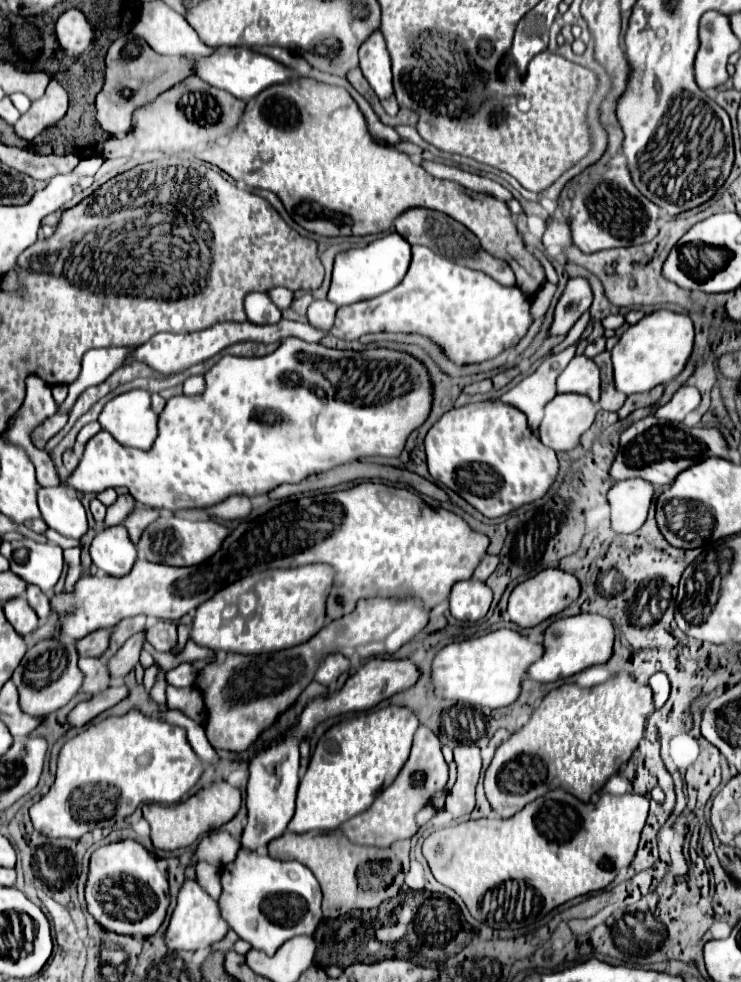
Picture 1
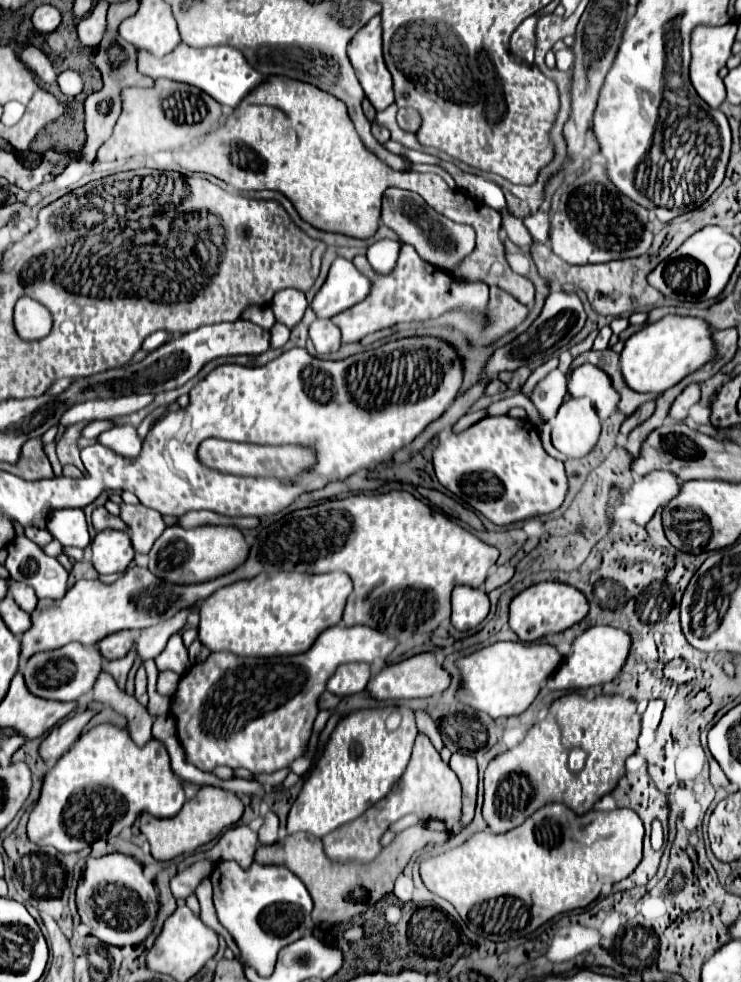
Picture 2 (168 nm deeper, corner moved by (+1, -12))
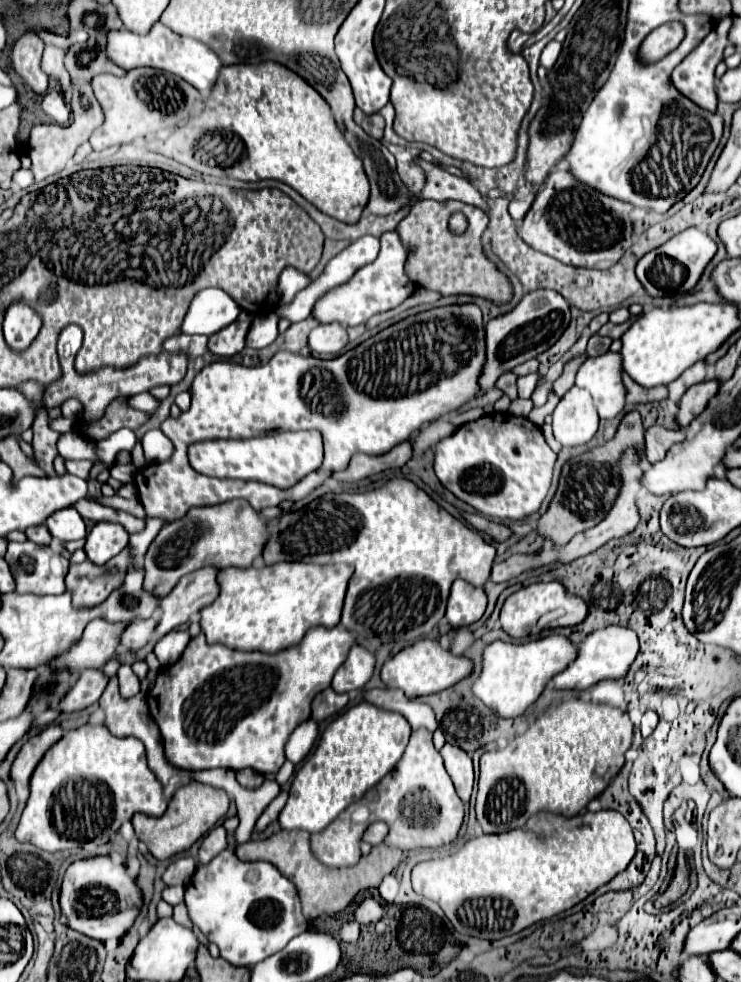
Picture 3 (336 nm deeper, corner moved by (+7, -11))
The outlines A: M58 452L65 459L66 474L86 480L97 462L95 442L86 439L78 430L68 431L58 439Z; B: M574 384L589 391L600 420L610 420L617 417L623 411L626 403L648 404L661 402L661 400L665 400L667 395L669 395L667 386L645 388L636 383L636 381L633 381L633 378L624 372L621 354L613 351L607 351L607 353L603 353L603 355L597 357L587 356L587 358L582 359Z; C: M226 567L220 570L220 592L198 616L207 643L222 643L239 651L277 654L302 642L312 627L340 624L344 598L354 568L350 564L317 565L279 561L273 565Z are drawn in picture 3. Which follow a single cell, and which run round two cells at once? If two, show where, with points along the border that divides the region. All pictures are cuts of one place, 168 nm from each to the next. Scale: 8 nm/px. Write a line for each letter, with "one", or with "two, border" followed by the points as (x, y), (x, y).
A: two, border (65, 460), (87, 459), (93, 464)
B: two, border (624, 372), (621, 377), (626, 389), (626, 402)
C: one

